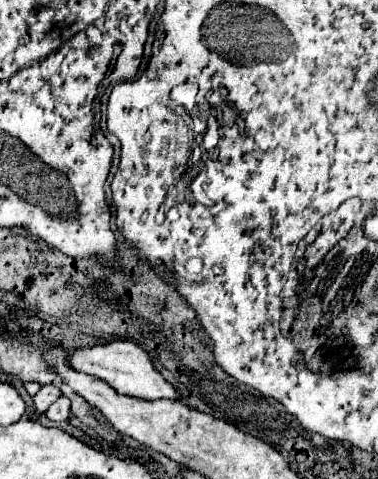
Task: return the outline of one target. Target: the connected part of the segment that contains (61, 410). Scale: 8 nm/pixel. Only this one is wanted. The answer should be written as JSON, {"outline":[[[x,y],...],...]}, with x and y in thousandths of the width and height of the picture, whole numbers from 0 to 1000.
{"outline":[[[161,825],[124,858],[119,858],[124,875],[135,879],[177,879],[183,871],[183,833],[172,825]]]}

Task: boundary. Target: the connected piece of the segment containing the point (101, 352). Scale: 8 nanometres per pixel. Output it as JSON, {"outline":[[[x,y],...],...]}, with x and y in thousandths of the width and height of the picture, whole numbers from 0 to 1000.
{"outline":[[[294,712],[278,720],[251,724],[214,724],[183,733],[177,762],[198,775],[235,779],[246,787],[262,787],[283,795],[294,808],[331,825],[373,829],[373,833],[468,833],[468,816],[426,787],[426,779],[410,775],[394,741],[347,712]]]}

